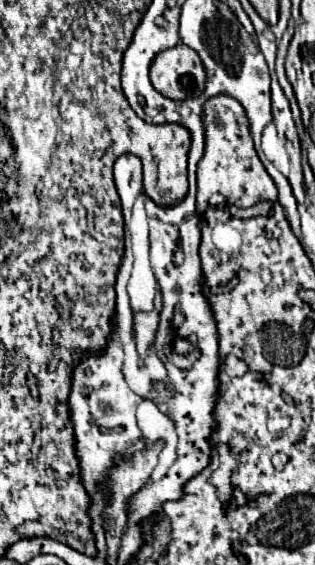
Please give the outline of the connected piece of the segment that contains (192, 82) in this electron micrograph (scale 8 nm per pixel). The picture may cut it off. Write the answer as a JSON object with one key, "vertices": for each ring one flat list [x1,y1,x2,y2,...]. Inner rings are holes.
{"vertices":[[186,44,158,52,150,64,152,86,172,98,184,100,204,92,204,66,200,56]]}

